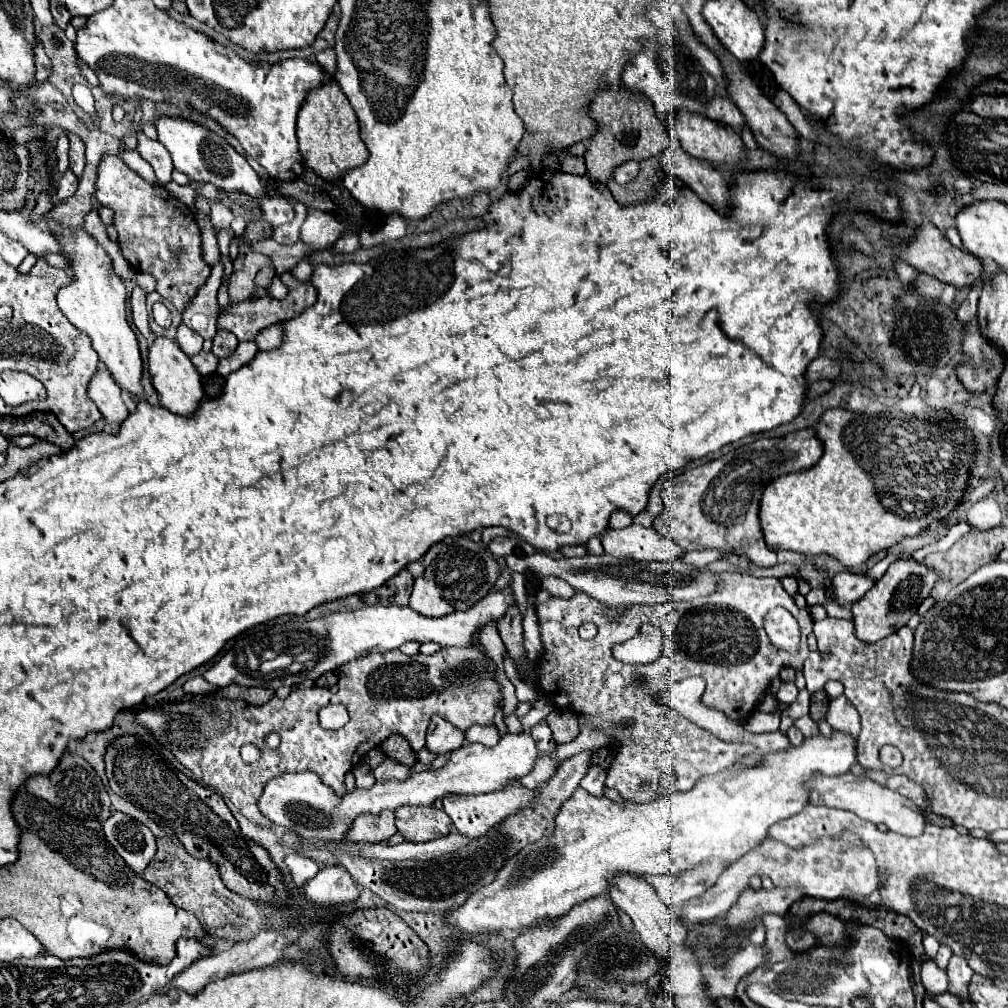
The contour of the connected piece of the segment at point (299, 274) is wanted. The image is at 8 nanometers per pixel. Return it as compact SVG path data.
M304 258L304 260L300 260L292 270L290 270L290 274L292 276L296 276L298 280L302 280L302 282L306 282L306 280L310 280L312 278L312 266L310 266L310 262L308 262L308 258Z

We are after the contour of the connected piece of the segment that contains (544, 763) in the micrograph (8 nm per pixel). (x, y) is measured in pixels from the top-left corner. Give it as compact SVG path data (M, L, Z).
M540 756L534 772L530 772L530 776L526 776L526 780L522 780L520 786L526 786L526 788L542 786L542 782L546 782L554 774L554 768L556 768L556 762L552 762L550 756Z

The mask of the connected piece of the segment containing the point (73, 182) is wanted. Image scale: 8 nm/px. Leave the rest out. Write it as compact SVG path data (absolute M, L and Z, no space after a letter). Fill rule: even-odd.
M68 170L68 172L62 174L60 180L58 180L58 186L56 186L56 198L62 202L62 200L66 200L68 196L72 196L72 194L76 192L76 188L78 188L78 178Z

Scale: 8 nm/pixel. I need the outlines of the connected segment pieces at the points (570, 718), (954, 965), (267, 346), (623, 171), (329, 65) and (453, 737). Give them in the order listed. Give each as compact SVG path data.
M558 708L552 710L552 712L548 714L546 722L548 722L550 730L552 730L552 736L554 736L554 742L556 742L556 744L568 744L568 742L572 742L572 740L578 736L578 732L580 732L578 718L576 718L572 712L568 712L568 710L562 710L562 712L558 712Z
M952 956L950 962L948 962L948 992L950 994L956 994L956 996L968 996L966 988L968 988L968 982L970 982L970 976L972 976L972 970L970 966L966 964L966 960L962 956Z
M282 324L268 326L268 328L264 328L264 330L254 338L254 342L258 344L260 350L276 350L276 348L282 346L282 340L284 340L284 326L282 326Z
M626 162L626 164L622 164L622 166L616 168L616 176L614 178L616 178L618 184L624 186L624 184L636 180L638 172L640 172L640 164L638 162Z
M330 48L330 50L322 50L322 52L318 52L318 54L316 54L316 62L318 62L328 74L332 74L332 72L334 72L334 62L336 62L334 50Z
M434 716L434 720L430 720L430 728L426 734L426 748L434 756L444 756L448 752L458 750L464 744L462 736L464 732L458 732L458 728L446 724L446 720L440 720L440 716Z

